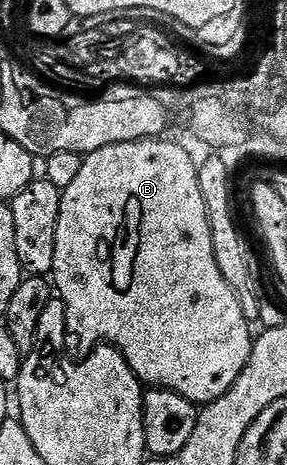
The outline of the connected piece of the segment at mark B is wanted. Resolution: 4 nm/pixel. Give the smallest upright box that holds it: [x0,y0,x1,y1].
[51,138,253,404]

